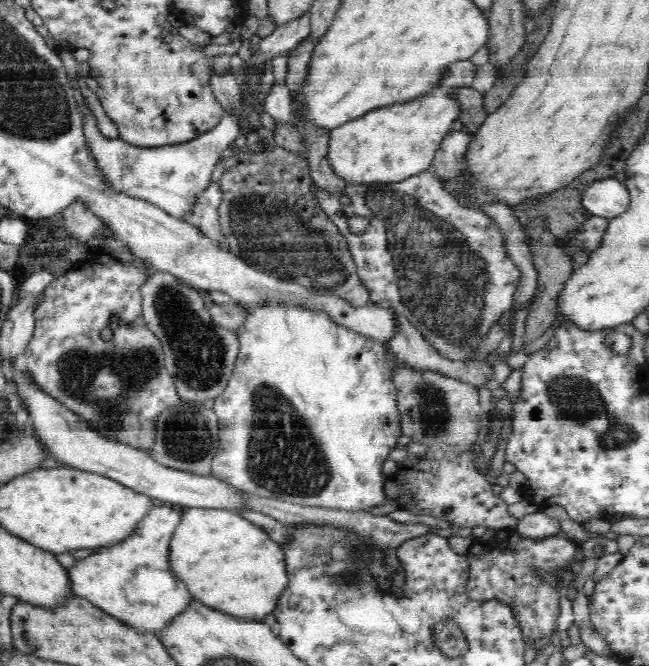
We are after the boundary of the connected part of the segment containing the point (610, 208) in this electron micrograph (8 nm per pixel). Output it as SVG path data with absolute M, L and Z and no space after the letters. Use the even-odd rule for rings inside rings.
M616 178L596 181L581 194L581 203L589 215L613 219L628 210L630 195L627 186Z

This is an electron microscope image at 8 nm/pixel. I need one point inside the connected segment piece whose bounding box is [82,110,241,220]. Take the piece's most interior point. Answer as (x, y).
(171, 177)

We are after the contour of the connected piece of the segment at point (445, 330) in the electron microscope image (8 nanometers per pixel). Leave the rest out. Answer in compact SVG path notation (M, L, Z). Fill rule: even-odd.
M425 171L403 181L345 185L336 192L314 184L311 189L320 208L344 235L359 276L371 291L370 302L388 305L406 317L446 359L471 361L474 350L492 328L493 321L512 304L517 284L520 284L520 271L504 249L504 237L497 224L482 211L459 202L444 182ZM340 191L350 198L349 204L342 205L338 201L342 195ZM352 216L363 216L370 221L364 234L357 236L348 229Z

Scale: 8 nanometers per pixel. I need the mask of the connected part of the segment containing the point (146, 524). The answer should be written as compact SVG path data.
M156 504L149 509L140 522L135 526L133 531L122 540L115 541L112 544L98 548L98 552L90 556L76 561L70 568L67 568L70 588L72 588L73 595L80 596L90 603L95 604L97 608L104 610L107 614L118 618L126 625L131 625L136 628L148 629L148 632L153 632L156 636L160 636L161 629L169 624L174 617L180 616L182 612L189 606L189 602L193 599L184 585L173 572L170 576L154 576L158 580L158 584L152 580L144 582L142 578L152 578L148 576L138 576L138 568L154 568L154 570L166 570L170 568L169 563L169 544L172 540L172 535L180 524L181 516L179 509L166 504Z

